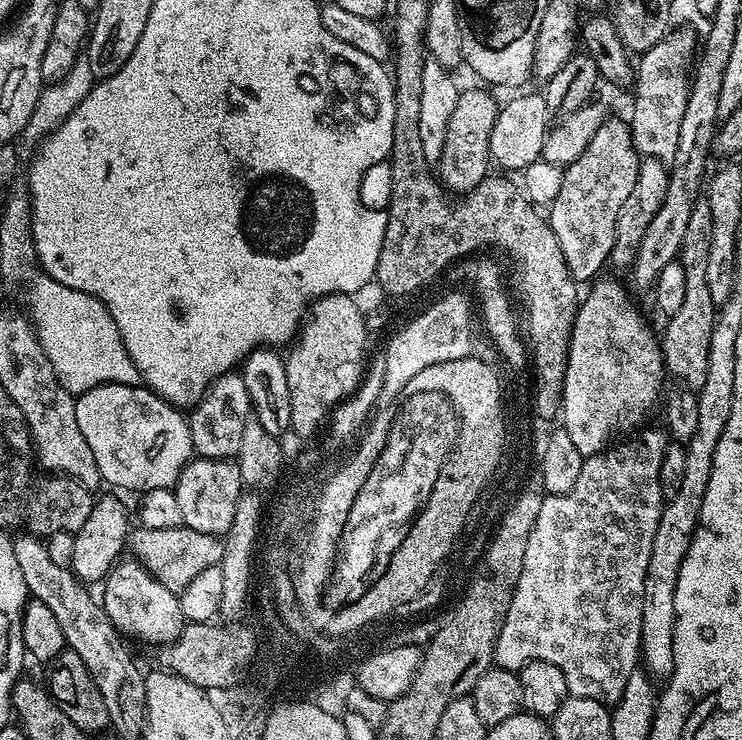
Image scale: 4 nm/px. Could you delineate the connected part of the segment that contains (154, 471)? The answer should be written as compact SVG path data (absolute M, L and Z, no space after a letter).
M100 384L76 399L75 417L96 459L101 479L118 488L143 494L150 489L173 489L182 470L193 457L195 448L183 413L150 388L129 384Z

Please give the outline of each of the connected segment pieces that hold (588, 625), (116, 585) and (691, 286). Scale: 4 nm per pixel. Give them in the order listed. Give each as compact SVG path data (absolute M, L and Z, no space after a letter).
M648 432L637 440L628 440L625 444L613 443L603 451L584 458L584 465L578 474L578 482L566 494L561 496L545 495L541 502L541 510L534 521L533 529L526 538L526 550L520 560L520 577L513 590L509 608L505 610L500 621L500 630L495 644L494 664L497 668L518 670L524 664L535 660L554 662L562 674L566 674L566 686L569 693L582 698L590 698L605 706L616 705L622 698L627 679L632 672L637 671L642 660L640 651L640 635L642 634L642 602L646 590L646 570L650 566L650 550L654 542L654 534L658 534L658 524L662 518L662 510L666 503L659 478L659 468L662 466L666 440L656 432Z
M132 558L121 559L113 564L102 587L103 608L121 637L133 636L144 644L156 644L155 646L170 644L179 638L186 623L180 609L179 595L166 590L166 586L154 579L143 564Z
M695 262L685 278L685 300L681 309L667 321L668 329L662 336L664 366L669 377L674 376L679 383L690 382L690 390L699 390L706 381L707 355L710 354L712 327L715 324L717 305L712 304L712 292L704 277L705 265Z

